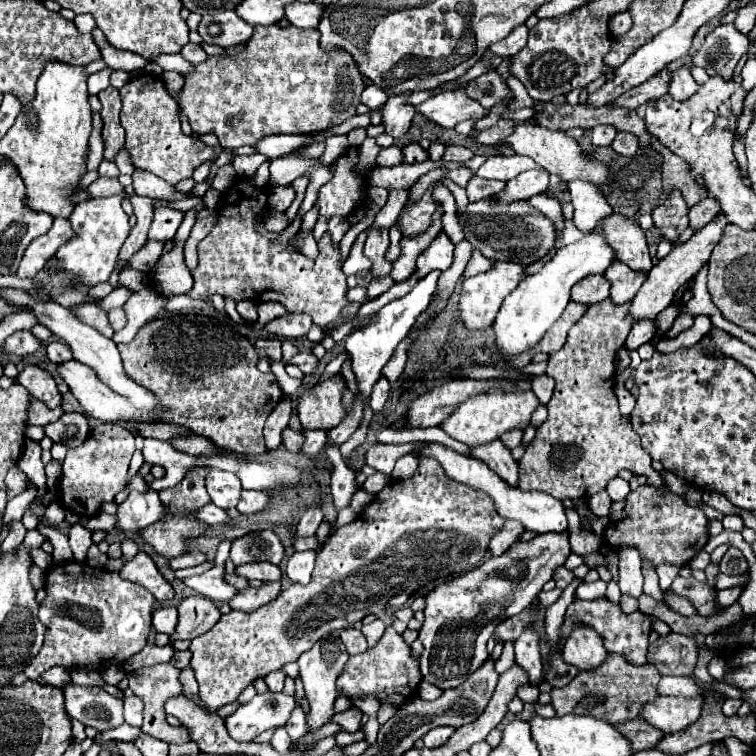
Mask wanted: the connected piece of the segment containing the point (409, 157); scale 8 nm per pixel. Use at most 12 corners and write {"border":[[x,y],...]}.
{"border":[[417,143],[403,147],[405,163],[417,163],[429,159],[429,151]]}

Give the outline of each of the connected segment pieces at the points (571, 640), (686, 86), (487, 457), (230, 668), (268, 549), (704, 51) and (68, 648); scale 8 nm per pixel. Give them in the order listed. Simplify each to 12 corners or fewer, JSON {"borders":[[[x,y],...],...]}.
{"borders":[[[577,623],[561,657],[577,669],[601,665],[607,651],[593,627]],[[687,67],[673,73],[669,95],[685,101],[699,85]],[[499,439],[469,447],[501,479],[517,485],[517,461]],[[419,457],[307,585],[191,641],[211,711],[327,633],[477,567],[503,525]],[[255,531],[235,539],[235,565],[269,561],[279,565],[283,543],[273,531]],[[733,23],[713,29],[693,63],[731,77],[749,37]],[[53,565],[27,679],[105,671],[147,645],[155,599],[119,573]]]}

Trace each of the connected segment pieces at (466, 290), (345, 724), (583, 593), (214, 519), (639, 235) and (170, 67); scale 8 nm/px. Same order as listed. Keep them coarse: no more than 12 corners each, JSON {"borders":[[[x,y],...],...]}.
{"borders":[[[493,261],[459,293],[467,331],[487,331],[527,265]],[[357,707],[335,713],[332,721],[345,731],[355,733],[361,727]],[[605,581],[581,583],[579,599],[603,599],[607,591]],[[213,503],[199,507],[193,515],[199,523],[227,523],[227,513]],[[607,215],[593,233],[619,261],[649,271],[647,239],[637,219]],[[157,55],[157,63],[163,71],[189,71],[189,63],[175,55]]]}

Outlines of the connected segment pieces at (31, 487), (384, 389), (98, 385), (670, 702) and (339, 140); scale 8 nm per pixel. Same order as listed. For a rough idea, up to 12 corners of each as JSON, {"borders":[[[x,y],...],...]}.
{"borders":[[[29,483],[21,495],[7,503],[3,525],[21,521],[39,487]],[[385,375],[375,383],[371,409],[377,413],[389,397],[389,381]],[[83,363],[57,365],[83,411],[101,421],[145,421]],[[657,697],[641,719],[665,735],[697,721],[703,699]],[[347,135],[325,137],[323,165],[349,149]]]}

